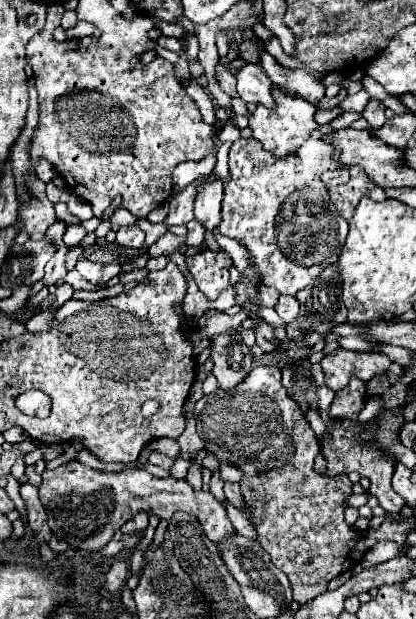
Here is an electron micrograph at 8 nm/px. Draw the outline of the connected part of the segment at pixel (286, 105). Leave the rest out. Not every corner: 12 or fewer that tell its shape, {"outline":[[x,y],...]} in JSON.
{"outline":[[273,90],[277,110],[257,106],[253,138],[277,158],[295,156],[319,128],[317,108]]}

